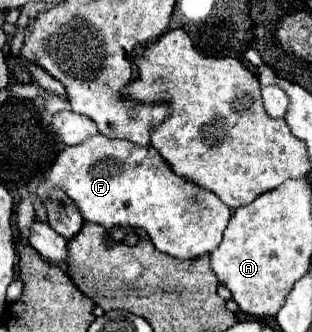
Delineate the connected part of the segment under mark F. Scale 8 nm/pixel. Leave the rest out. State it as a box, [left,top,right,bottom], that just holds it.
[36,135,230,259]

